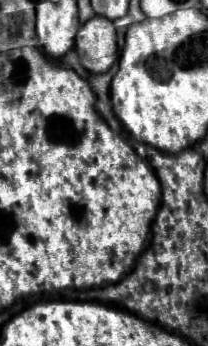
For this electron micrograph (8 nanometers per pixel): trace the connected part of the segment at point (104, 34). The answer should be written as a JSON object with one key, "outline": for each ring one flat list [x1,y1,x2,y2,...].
{"outline":[[104,16,90,18,76,34,76,52,88,72,106,72,118,58,114,24]]}

